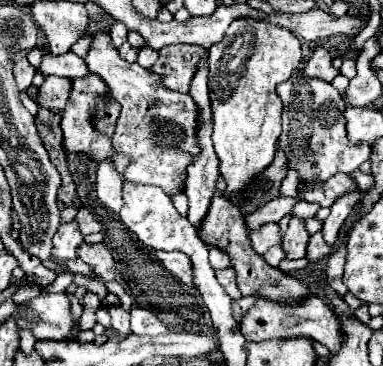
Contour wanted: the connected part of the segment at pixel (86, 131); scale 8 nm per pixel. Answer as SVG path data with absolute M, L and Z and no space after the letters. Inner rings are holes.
M88 74L84 78L74 78L72 80L72 95L64 108L60 122L66 152L88 156L94 162L104 162L104 160L110 160L114 156L114 148L112 148L110 138L98 136L98 132L94 132L94 126L90 126L90 110L94 110L94 104L100 98L108 98L106 84L102 84L102 78L98 78L94 74Z

